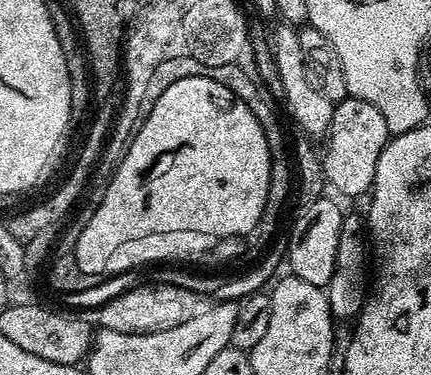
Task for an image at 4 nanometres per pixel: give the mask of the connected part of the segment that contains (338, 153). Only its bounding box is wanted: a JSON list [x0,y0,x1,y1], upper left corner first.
[320,97,391,195]

